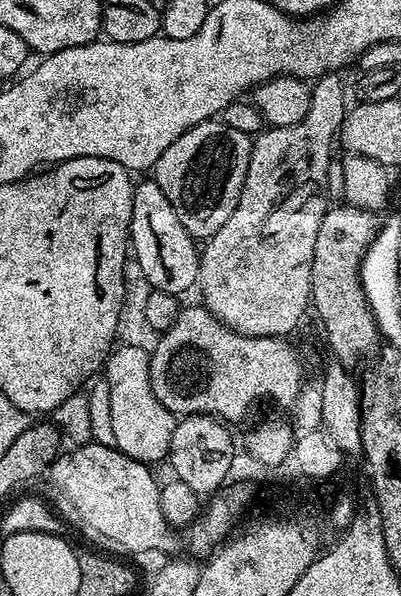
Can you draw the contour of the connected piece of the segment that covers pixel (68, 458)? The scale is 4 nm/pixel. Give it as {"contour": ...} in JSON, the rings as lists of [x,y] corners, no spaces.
{"contour":[[[91,440],[77,450],[61,453],[48,467],[46,479],[52,489],[51,501],[55,509],[69,523],[81,526],[88,534],[93,534],[100,542],[113,546],[116,550],[125,550],[128,554],[136,554],[139,550],[168,550],[172,546],[173,527],[162,516],[160,504],[161,483],[151,474],[145,463],[134,460],[117,450],[115,446],[103,446]]]}

